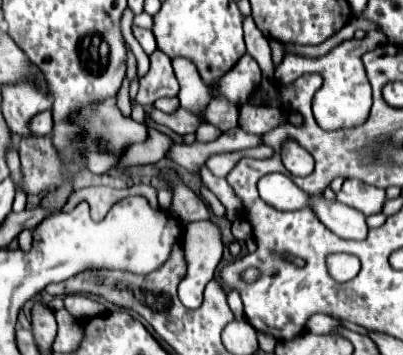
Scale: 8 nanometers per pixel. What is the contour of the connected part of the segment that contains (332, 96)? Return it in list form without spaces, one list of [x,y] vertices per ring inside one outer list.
[[[369,32],[363,40],[347,40],[339,46],[335,46],[329,54],[319,58],[307,58],[297,54],[285,54],[281,62],[281,70],[275,70],[275,78],[281,84],[289,84],[295,78],[311,72],[319,72],[323,76],[323,86],[317,92],[317,98],[313,100],[313,114],[321,128],[325,130],[337,130],[337,128],[349,128],[357,126],[367,120],[369,108],[371,108],[371,86],[365,76],[365,68],[361,64],[361,54],[373,50],[375,46],[387,42],[383,32]]]

